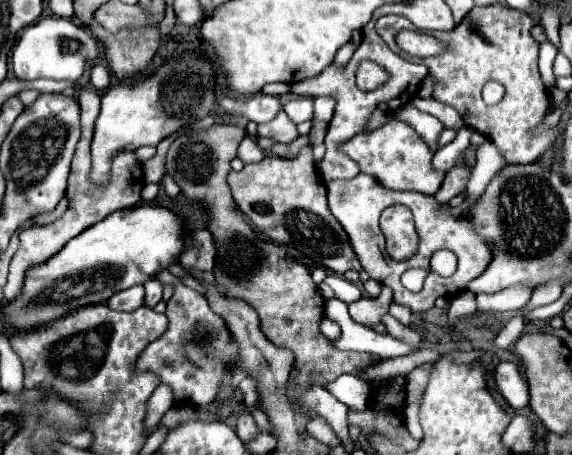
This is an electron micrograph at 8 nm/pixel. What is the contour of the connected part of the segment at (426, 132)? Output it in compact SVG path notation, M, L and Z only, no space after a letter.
M413 105L403 107L401 111L397 111L397 119L403 119L405 123L411 123L411 127L423 137L427 139L431 151L437 151L437 137L443 131L443 125L439 123L439 119L435 119L429 113L423 113L419 109L415 109Z

